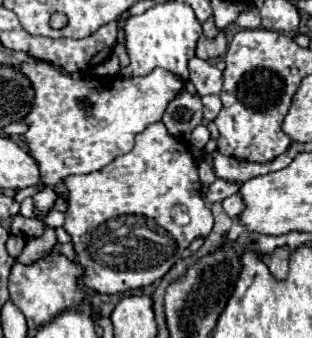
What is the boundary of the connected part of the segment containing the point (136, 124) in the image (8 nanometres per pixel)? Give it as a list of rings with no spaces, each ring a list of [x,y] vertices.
[[[42,62],[20,64],[18,68],[30,78],[30,82],[36,90],[34,108],[26,116],[26,124],[30,126],[30,130],[26,132],[26,142],[28,142],[28,148],[32,152],[34,160],[40,166],[42,184],[44,184],[44,190],[40,190],[36,196],[32,196],[34,204],[36,204],[36,214],[38,214],[36,218],[40,218],[40,220],[44,220],[46,214],[52,210],[52,204],[58,198],[54,192],[54,186],[58,182],[62,182],[62,178],[66,178],[70,174],[96,172],[96,170],[108,166],[116,156],[130,152],[134,146],[136,134],[146,130],[150,124],[158,122],[162,118],[164,110],[168,108],[168,102],[172,102],[172,98],[176,98],[186,88],[186,82],[182,78],[176,78],[176,74],[172,74],[168,70],[160,70],[160,68],[156,68],[148,76],[128,78],[128,80],[124,80],[120,76],[76,80],[72,76],[58,72],[50,64],[42,64]]]

